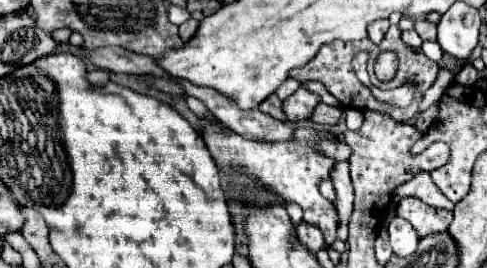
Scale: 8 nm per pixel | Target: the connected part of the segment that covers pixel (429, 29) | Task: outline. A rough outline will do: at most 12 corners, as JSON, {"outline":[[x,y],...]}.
{"outline":[[418,19],[416,33],[424,41],[436,39],[436,25]]}

